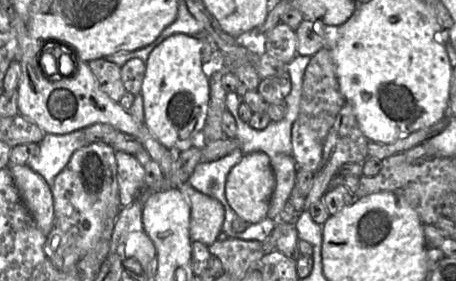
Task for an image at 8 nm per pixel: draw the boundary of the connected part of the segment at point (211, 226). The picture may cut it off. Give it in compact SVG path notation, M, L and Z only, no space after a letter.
M188 183L176 187L189 201L189 233L193 241L211 245L222 233L225 218L223 205L217 199L195 190Z

